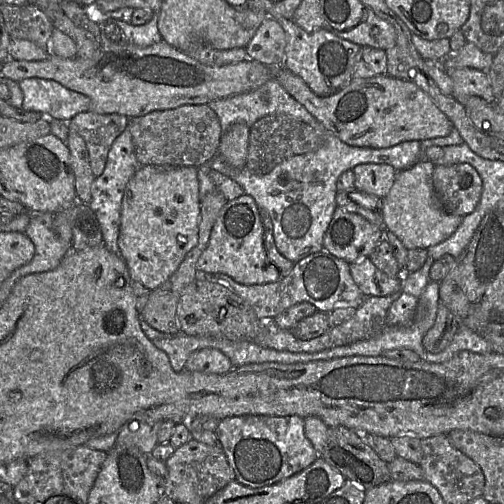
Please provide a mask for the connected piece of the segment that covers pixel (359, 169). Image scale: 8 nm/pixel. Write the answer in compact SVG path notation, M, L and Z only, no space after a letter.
M366 163L353 168L354 188L383 198L392 187L397 171L389 164Z

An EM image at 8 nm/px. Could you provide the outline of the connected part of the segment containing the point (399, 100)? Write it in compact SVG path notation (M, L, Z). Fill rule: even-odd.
M283 65L277 69L276 79L279 84L298 102L300 102L324 127L343 142L357 147L385 148L404 141L423 141L448 136L455 128L451 120L436 105L433 99L418 85L385 74L370 78L353 78L341 90L328 96L316 95L310 87L297 75Z

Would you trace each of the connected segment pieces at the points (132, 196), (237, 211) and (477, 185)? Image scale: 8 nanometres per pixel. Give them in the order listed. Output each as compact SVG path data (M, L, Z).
M141 166L131 177L122 200L118 245L130 276L149 290L165 283L177 270L185 255L197 244L201 200L199 197L198 167Z
M244 193L226 202L212 227L208 244L198 258L196 268L199 274L225 274L245 285L267 284L281 278L281 273L265 250L261 209L253 197Z
M468 163L436 165L432 183L442 207L461 217L474 211L483 188L481 177Z

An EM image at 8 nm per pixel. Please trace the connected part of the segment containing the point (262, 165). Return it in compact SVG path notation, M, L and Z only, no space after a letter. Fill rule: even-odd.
M267 115L249 128L246 169L255 175L266 175L284 160L305 154L321 146L321 138L313 127L296 118L284 115Z

